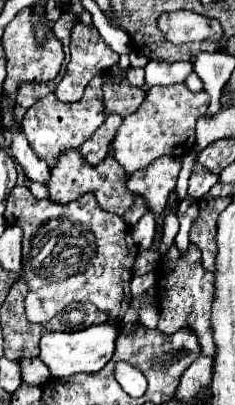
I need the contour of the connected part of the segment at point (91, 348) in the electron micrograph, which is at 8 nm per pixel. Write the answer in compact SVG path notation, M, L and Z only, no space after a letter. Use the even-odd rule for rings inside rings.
M112 323L92 325L76 333L46 333L40 339L38 357L48 365L48 369L52 371L52 377L68 377L76 373L96 373L112 359L118 335L120 335L120 327Z

